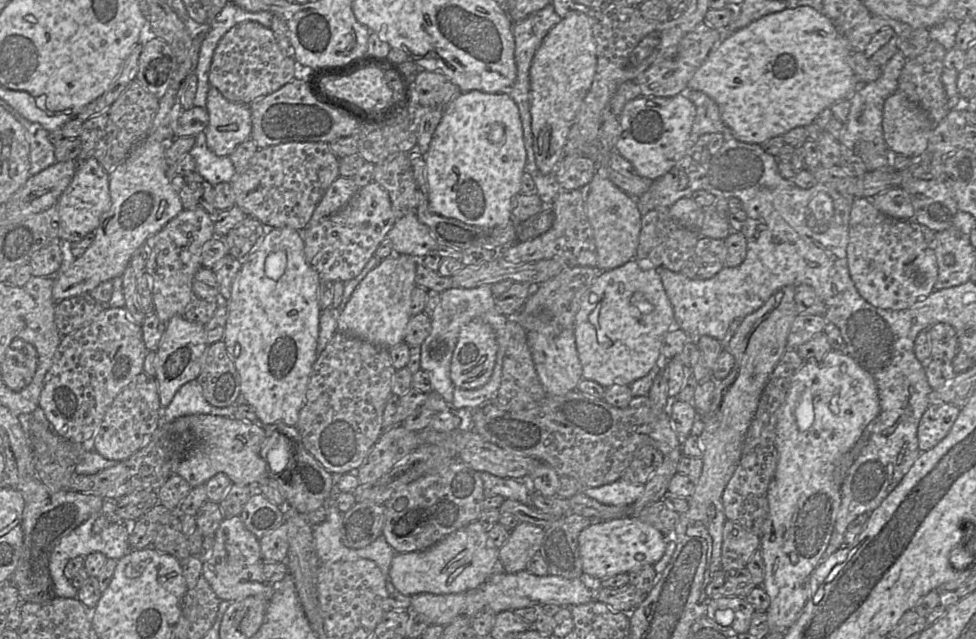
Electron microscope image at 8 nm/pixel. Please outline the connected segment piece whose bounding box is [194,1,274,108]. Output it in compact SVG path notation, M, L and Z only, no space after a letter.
M229 1L221 12L209 21L209 28L204 34L201 43L198 63L195 68L198 85L194 99L194 107L206 108L207 95L210 88L209 72L214 55L214 51L221 38L235 25L253 21L270 28L274 15L268 11L249 12Z

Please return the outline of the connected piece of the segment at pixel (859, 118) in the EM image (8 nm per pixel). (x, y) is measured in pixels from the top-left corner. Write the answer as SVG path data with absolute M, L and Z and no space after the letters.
M898 50L890 61L882 67L881 75L877 80L861 84L850 96L850 112L840 137L840 144L845 151L853 152L856 144L860 141L873 141L883 137L883 105L888 97L898 91L899 77L905 62L905 56Z

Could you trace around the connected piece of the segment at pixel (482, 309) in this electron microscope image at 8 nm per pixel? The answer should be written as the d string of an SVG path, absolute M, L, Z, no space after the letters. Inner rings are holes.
M482 285L475 288L453 287L441 292L440 303L431 317L430 333L420 345L420 369L428 372L432 390L440 394L447 403L452 403L454 411L461 408L477 409L484 403L491 402L500 387L503 360L507 349L506 324L508 317L498 311L495 300L496 297L492 293L491 285ZM475 318L483 320L492 327L496 336L498 351L489 381L480 388L465 390L455 387L452 383L450 363L461 328Z

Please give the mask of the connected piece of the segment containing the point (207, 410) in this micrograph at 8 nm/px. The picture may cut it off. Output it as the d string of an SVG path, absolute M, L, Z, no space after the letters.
M197 379L183 384L175 393L168 406L162 409L162 424L171 424L175 419L190 414L211 414L233 416L236 406L216 407L209 404L203 396Z

